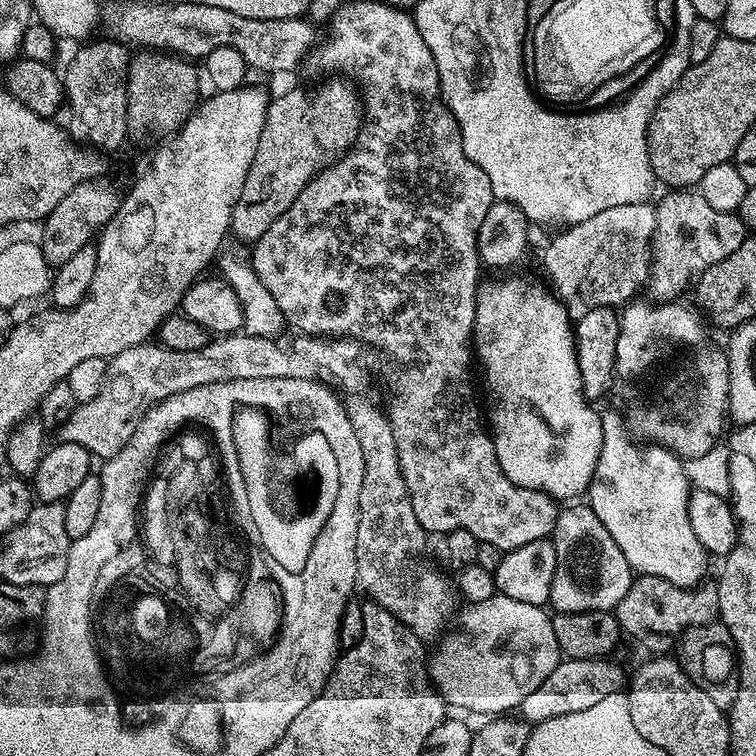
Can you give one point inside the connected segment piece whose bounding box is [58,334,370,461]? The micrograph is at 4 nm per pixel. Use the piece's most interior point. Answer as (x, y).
(136, 380)

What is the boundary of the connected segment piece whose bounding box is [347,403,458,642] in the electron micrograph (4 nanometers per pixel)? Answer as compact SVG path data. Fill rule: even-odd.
M370 404L347 405L348 417L362 450L362 490L358 494L358 534L356 535L356 588L368 595L367 599L382 610L394 614L421 642L435 641L445 635L448 619L457 611L458 592L451 579L447 580L430 561L424 557L429 537L424 527L414 518L414 506L410 506L410 494L398 466L398 452L392 427L383 411L378 412Z

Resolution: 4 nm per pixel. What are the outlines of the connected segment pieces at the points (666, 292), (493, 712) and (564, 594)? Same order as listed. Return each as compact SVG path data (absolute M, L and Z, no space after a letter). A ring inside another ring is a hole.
M668 190L660 201L655 201L656 229L652 235L652 263L648 279L646 281L646 292L656 302L672 302L684 292L684 287L691 285L700 273L714 266L714 262L722 262L729 254L734 254L738 246L742 246L746 229L736 212L719 212L707 205L706 200L696 190Z
M499 594L486 598L486 602L461 607L458 612L460 629L457 632L449 631L435 645L436 653L430 656L430 679L441 698L451 707L453 704L468 712L481 712L484 718L511 713L508 712L511 708L512 711L519 709L522 698L526 698L526 694L534 694L534 690L542 686L542 682L560 665L562 659L560 647L554 638L552 621L549 613L544 611L539 604L518 602L515 598Z
M584 502L561 507L550 539L556 565L548 604L556 612L612 612L622 602L626 590L630 590L634 573L630 562L626 562L626 554L618 550L618 542L610 538L610 530L598 522L598 514Z

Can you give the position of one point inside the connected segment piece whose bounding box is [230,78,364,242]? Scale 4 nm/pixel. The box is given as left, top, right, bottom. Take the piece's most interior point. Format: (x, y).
(304, 132)

